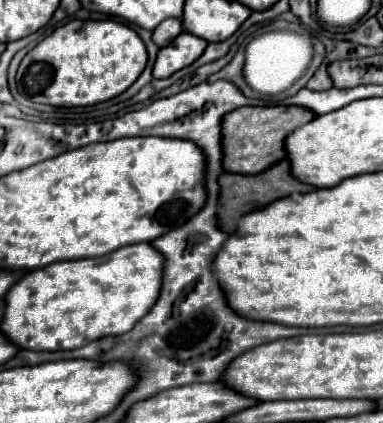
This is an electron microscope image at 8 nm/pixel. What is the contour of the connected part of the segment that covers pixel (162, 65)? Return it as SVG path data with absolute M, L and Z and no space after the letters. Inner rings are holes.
M183 31L173 43L159 49L159 55L157 55L157 61L153 67L153 77L155 79L171 77L175 71L179 71L179 69L191 65L195 59L199 59L203 55L205 47L207 47L207 41Z

